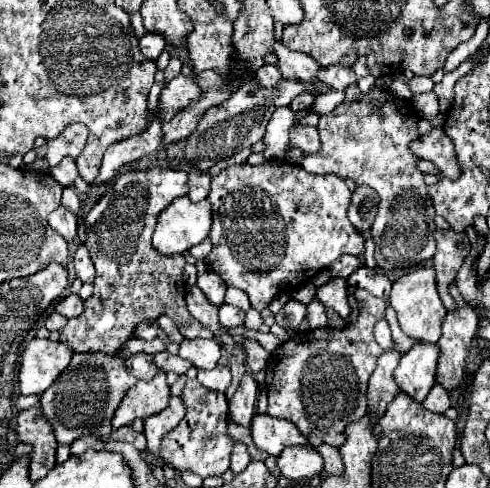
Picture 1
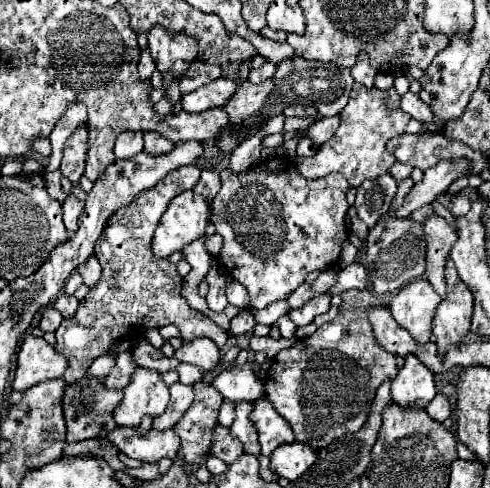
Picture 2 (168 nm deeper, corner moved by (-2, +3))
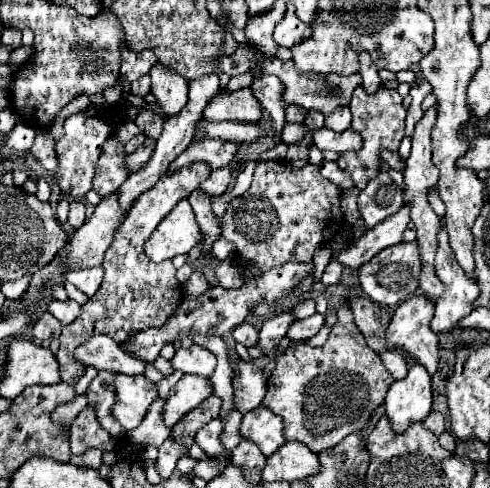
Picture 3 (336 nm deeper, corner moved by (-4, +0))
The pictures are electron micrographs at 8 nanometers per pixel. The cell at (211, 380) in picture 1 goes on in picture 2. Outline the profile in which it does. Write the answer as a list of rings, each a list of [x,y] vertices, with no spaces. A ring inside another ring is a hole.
[[[247,364],[247,370],[241,366],[233,366],[223,370],[219,376],[211,382],[225,400],[237,404],[237,402],[253,402],[263,396],[263,382],[259,376],[255,376],[255,370],[251,364]]]

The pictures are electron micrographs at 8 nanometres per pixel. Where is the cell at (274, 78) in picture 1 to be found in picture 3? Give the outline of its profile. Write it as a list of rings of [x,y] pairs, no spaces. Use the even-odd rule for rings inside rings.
[[[265,73],[253,81],[251,91],[261,103],[261,107],[267,111],[267,115],[271,117],[275,131],[281,131],[285,123],[285,115],[283,115],[285,105],[281,103],[281,81],[275,75]]]

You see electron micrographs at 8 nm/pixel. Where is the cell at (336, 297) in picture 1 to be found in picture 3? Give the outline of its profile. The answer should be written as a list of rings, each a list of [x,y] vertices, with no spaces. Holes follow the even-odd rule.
[[[315,313],[307,319],[297,319],[291,323],[289,331],[287,331],[287,337],[289,339],[295,339],[295,341],[301,341],[301,339],[307,339],[307,337],[313,337],[319,333],[319,329],[323,327],[323,315],[321,313]]]

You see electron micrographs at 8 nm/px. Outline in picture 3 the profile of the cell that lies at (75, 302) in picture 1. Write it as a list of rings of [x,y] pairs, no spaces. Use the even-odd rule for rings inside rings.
[[[67,299],[67,301],[51,301],[49,307],[47,307],[49,313],[53,313],[63,325],[69,325],[77,319],[77,315],[81,313],[81,305]]]

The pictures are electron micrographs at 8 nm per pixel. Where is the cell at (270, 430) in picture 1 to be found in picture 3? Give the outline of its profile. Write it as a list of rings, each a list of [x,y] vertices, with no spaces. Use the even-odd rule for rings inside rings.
[[[261,405],[255,411],[249,411],[243,415],[241,437],[257,443],[257,447],[263,451],[263,455],[269,457],[285,443],[283,419]]]

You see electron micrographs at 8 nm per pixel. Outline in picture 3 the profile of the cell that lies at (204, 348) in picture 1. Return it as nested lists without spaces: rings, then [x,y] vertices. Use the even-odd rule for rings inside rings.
[[[191,345],[189,349],[181,347],[175,351],[171,365],[173,365],[173,369],[179,369],[183,373],[211,377],[213,369],[215,369],[215,355],[201,345]]]

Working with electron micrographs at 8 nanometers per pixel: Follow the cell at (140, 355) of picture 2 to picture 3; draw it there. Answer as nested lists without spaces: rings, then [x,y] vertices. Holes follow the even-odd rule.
[[[95,335],[75,351],[77,359],[85,365],[93,365],[97,369],[107,369],[125,375],[141,375],[151,365],[133,353],[121,351],[121,345],[105,335]]]

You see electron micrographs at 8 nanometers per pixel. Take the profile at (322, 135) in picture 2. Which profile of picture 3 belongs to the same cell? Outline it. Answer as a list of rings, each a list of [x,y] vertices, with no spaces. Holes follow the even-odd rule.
[[[341,107],[341,111],[333,111],[333,115],[325,117],[325,127],[331,131],[345,131],[351,127],[349,107]]]

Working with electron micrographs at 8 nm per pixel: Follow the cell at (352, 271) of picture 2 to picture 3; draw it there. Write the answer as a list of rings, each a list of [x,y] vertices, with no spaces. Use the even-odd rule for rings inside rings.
[[[313,299],[303,300],[291,309],[296,319],[304,319],[316,313],[316,304]]]

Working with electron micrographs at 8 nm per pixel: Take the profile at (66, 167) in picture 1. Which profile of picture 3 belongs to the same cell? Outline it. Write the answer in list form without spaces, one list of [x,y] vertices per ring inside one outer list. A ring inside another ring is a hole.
[[[83,113],[71,115],[65,119],[65,135],[57,141],[57,157],[59,157],[59,167],[57,167],[57,183],[61,193],[67,193],[75,199],[85,197],[85,193],[91,189],[91,179],[95,173],[95,163],[101,155],[101,143],[105,143],[105,135],[109,135],[109,117],[87,117]]]

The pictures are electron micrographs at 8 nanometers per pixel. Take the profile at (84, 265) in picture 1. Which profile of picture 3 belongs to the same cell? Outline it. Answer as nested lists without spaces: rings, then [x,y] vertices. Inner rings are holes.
[[[93,267],[93,269],[83,269],[83,271],[69,271],[69,275],[65,275],[65,279],[69,283],[73,283],[79,291],[83,291],[85,295],[95,295],[101,279],[103,279],[103,267]]]

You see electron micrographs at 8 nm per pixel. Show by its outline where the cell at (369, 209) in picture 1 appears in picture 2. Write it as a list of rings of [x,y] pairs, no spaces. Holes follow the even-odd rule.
[[[391,174],[367,180],[357,188],[355,208],[359,218],[367,224],[367,228],[373,228],[377,220],[389,212],[395,192],[397,192],[397,182],[391,178]]]

